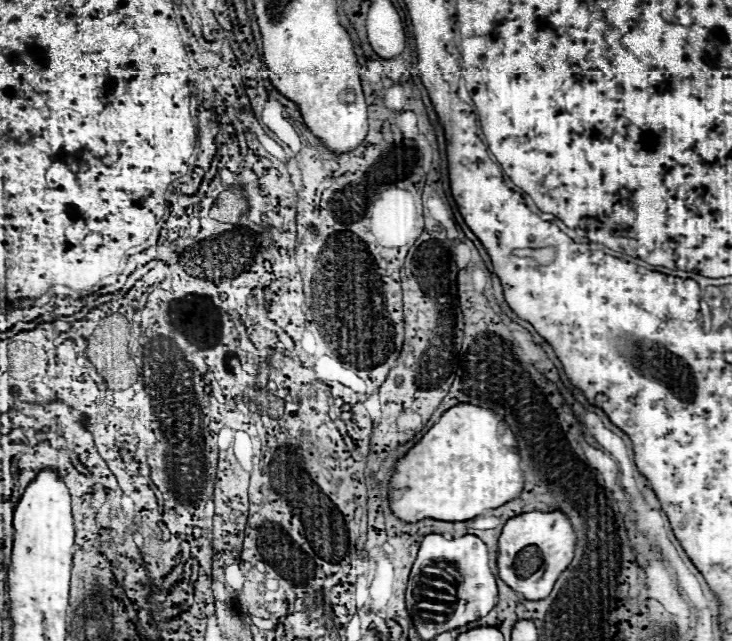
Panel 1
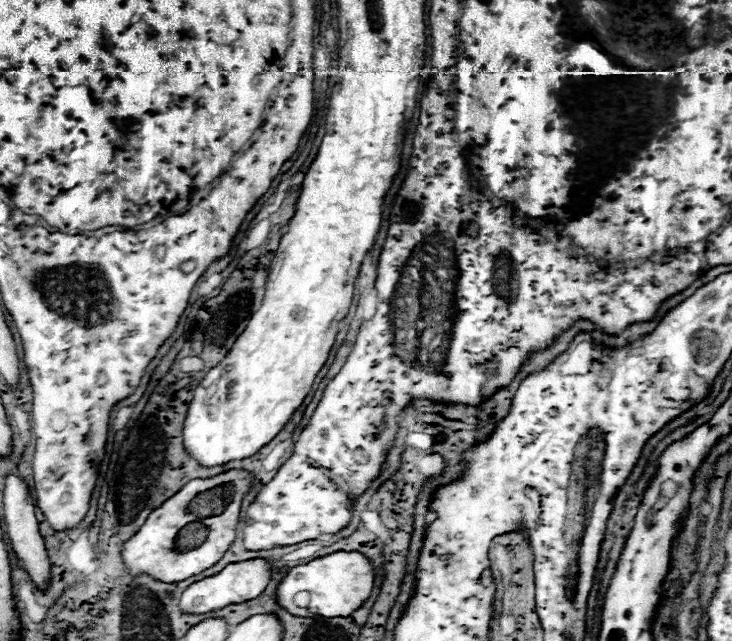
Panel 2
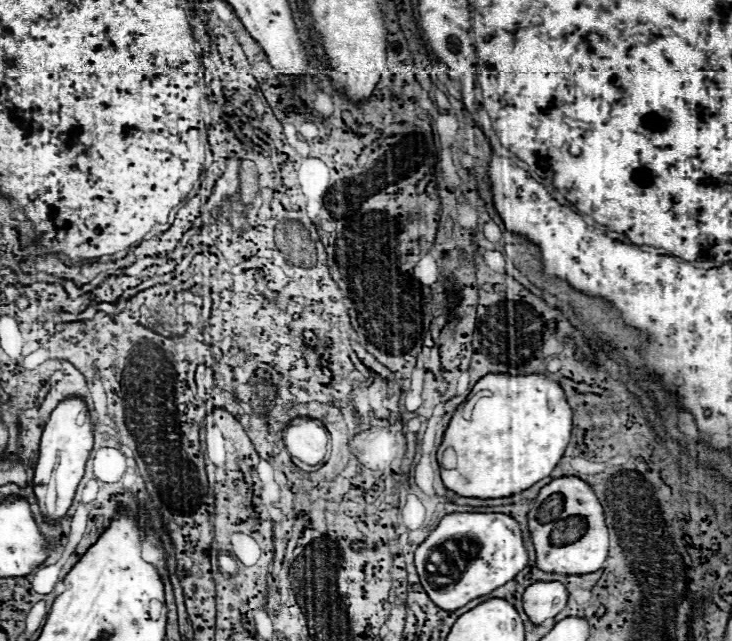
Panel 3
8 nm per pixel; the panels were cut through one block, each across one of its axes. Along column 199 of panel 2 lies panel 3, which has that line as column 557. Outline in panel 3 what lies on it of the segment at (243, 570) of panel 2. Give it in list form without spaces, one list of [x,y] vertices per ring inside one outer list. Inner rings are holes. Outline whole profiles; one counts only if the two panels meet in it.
[[[534,582],[522,596],[522,608],[532,624],[542,624],[546,618],[554,618],[568,600],[568,592],[562,582]]]

